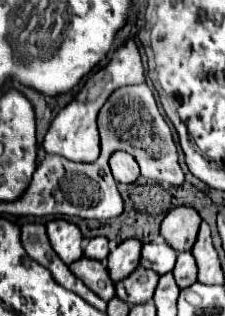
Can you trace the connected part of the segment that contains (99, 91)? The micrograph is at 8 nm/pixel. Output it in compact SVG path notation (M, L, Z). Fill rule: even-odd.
M127 40L107 62L107 66L99 68L93 76L87 78L87 82L81 86L81 90L73 96L73 100L59 110L59 114L53 118L41 148L47 154L57 154L67 160L75 162L95 162L99 156L99 130L97 130L97 112L109 98L109 94L121 86L127 84L139 84L145 82L145 68L141 64L139 48L133 40Z

